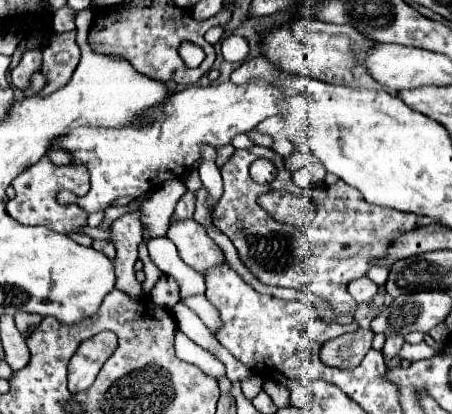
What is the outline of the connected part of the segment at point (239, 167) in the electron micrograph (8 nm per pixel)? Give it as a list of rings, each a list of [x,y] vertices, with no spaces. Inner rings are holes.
[[[250,147],[246,151],[234,151],[234,155],[222,165],[222,179],[224,179],[224,195],[218,203],[218,207],[214,209],[214,225],[228,235],[228,239],[234,243],[234,247],[238,249],[240,261],[266,285],[276,285],[276,287],[294,287],[294,289],[302,289],[306,293],[318,295],[324,301],[330,303],[330,307],[334,309],[334,313],[338,315],[354,315],[356,311],[356,301],[352,299],[352,295],[348,293],[348,283],[356,277],[366,275],[366,271],[374,265],[374,259],[378,259],[378,255],[386,253],[386,247],[390,245],[390,239],[412,231],[416,227],[418,215],[410,215],[410,213],[402,213],[402,211],[394,211],[394,209],[382,209],[382,207],[374,207],[370,203],[366,203],[360,195],[358,189],[338,181],[336,185],[322,185],[318,189],[300,189],[294,181],[292,181],[292,173],[288,173],[284,169],[284,159],[280,155],[276,155],[272,149],[268,147]],[[256,159],[270,159],[276,167],[276,179],[272,183],[266,185],[258,185],[252,181],[252,177],[248,175],[248,169],[252,165],[252,161]],[[274,189],[284,189],[290,191],[294,195],[306,195],[312,197],[318,205],[318,213],[316,213],[316,221],[310,227],[294,227],[294,225],[280,225],[276,221],[272,221],[262,207],[258,207],[256,197],[262,195],[264,191],[274,191]]]

